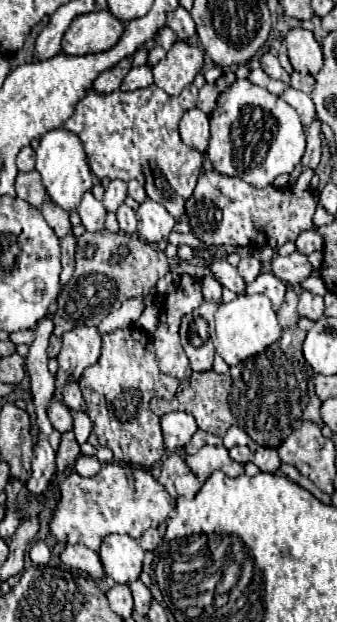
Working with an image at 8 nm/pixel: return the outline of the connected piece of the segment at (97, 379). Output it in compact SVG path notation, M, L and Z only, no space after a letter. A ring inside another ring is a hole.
M136 326L104 334L98 362L88 366L80 376L86 414L92 420L92 434L88 436L88 442L94 448L108 446L114 452L114 462L118 464L138 464L148 470L166 452L160 418L150 410L150 400L156 396L172 400L178 384L178 378L164 374L158 368L150 334Z

